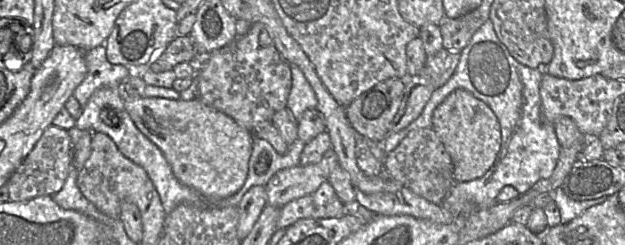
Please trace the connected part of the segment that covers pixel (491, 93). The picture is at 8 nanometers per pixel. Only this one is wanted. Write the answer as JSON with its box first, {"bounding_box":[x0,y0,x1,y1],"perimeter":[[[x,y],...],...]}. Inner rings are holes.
{"bounding_box":[381,18,561,223],"perimeter":[[[489,18],[472,36],[471,40],[460,51],[460,60],[450,79],[441,87],[434,89],[430,99],[420,116],[399,132],[390,132],[382,141],[381,146],[386,153],[394,150],[409,132],[421,128],[432,128],[434,109],[455,89],[464,89],[486,103],[495,113],[501,127],[501,149],[493,166],[480,178],[455,182],[447,193],[441,207],[452,213],[461,223],[465,203],[473,203],[476,209],[486,210],[496,204],[497,196],[505,186],[514,187],[520,194],[528,192],[541,179],[549,178],[558,162],[561,146],[558,142],[554,125],[546,122],[541,114],[540,83],[545,71],[530,68],[518,62],[498,38],[494,25]]]}

